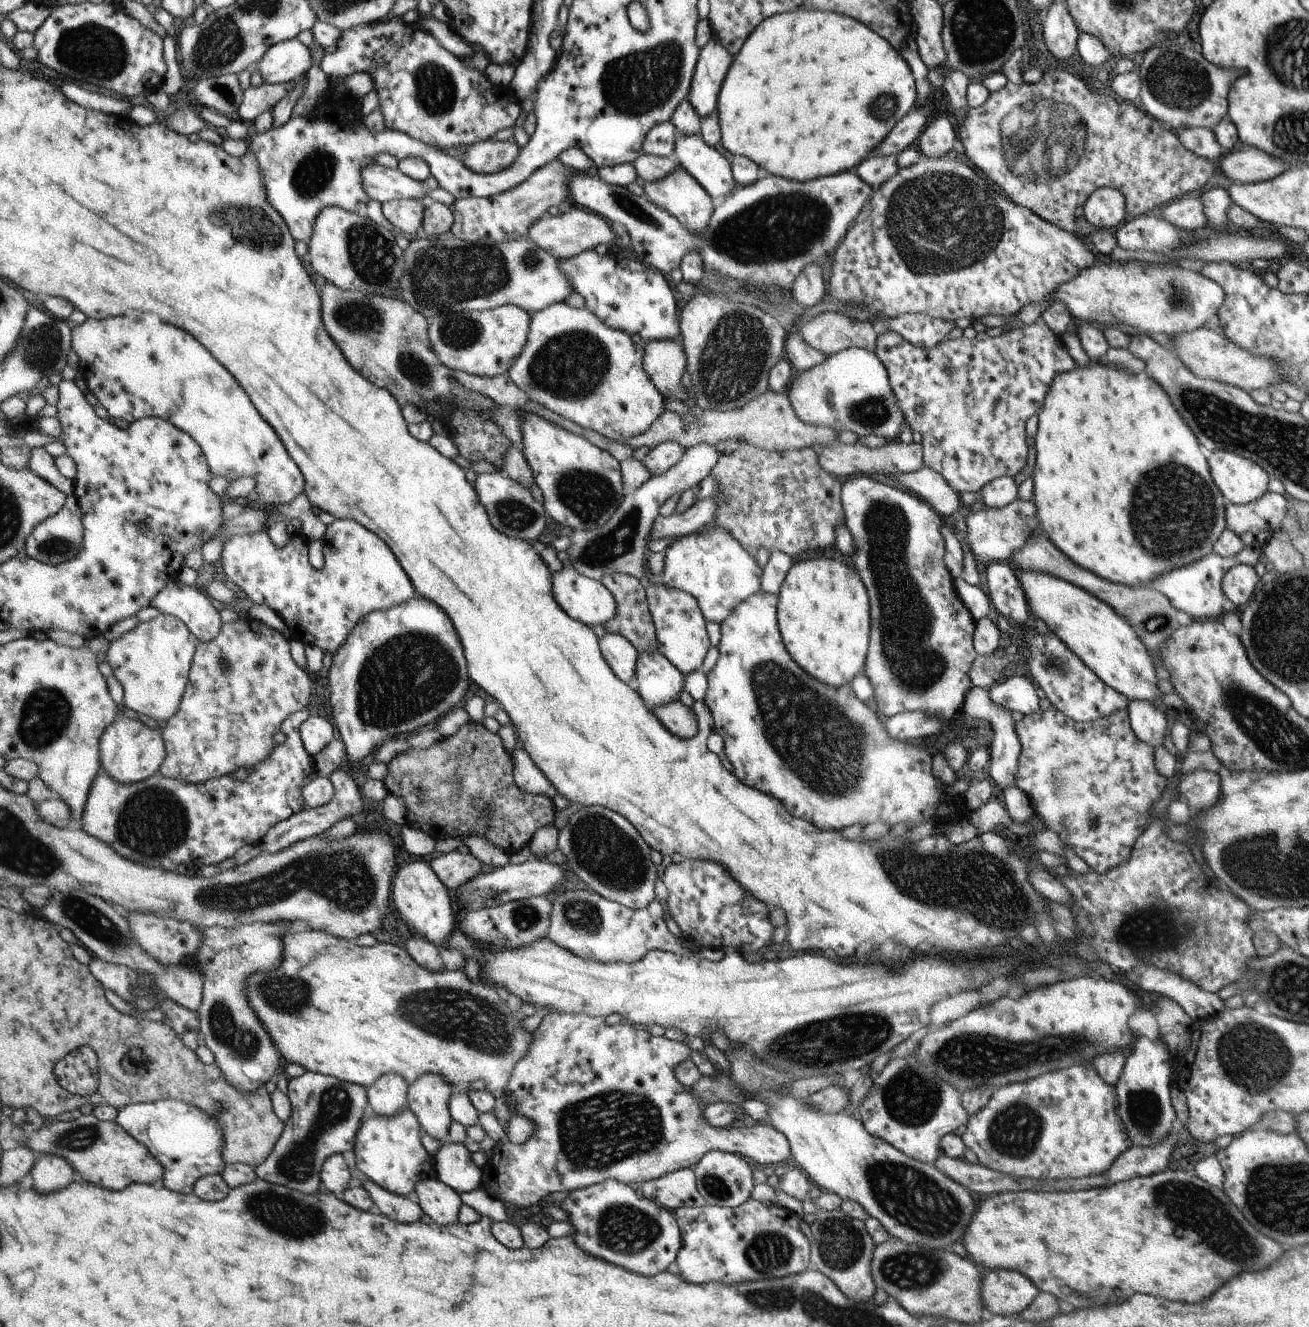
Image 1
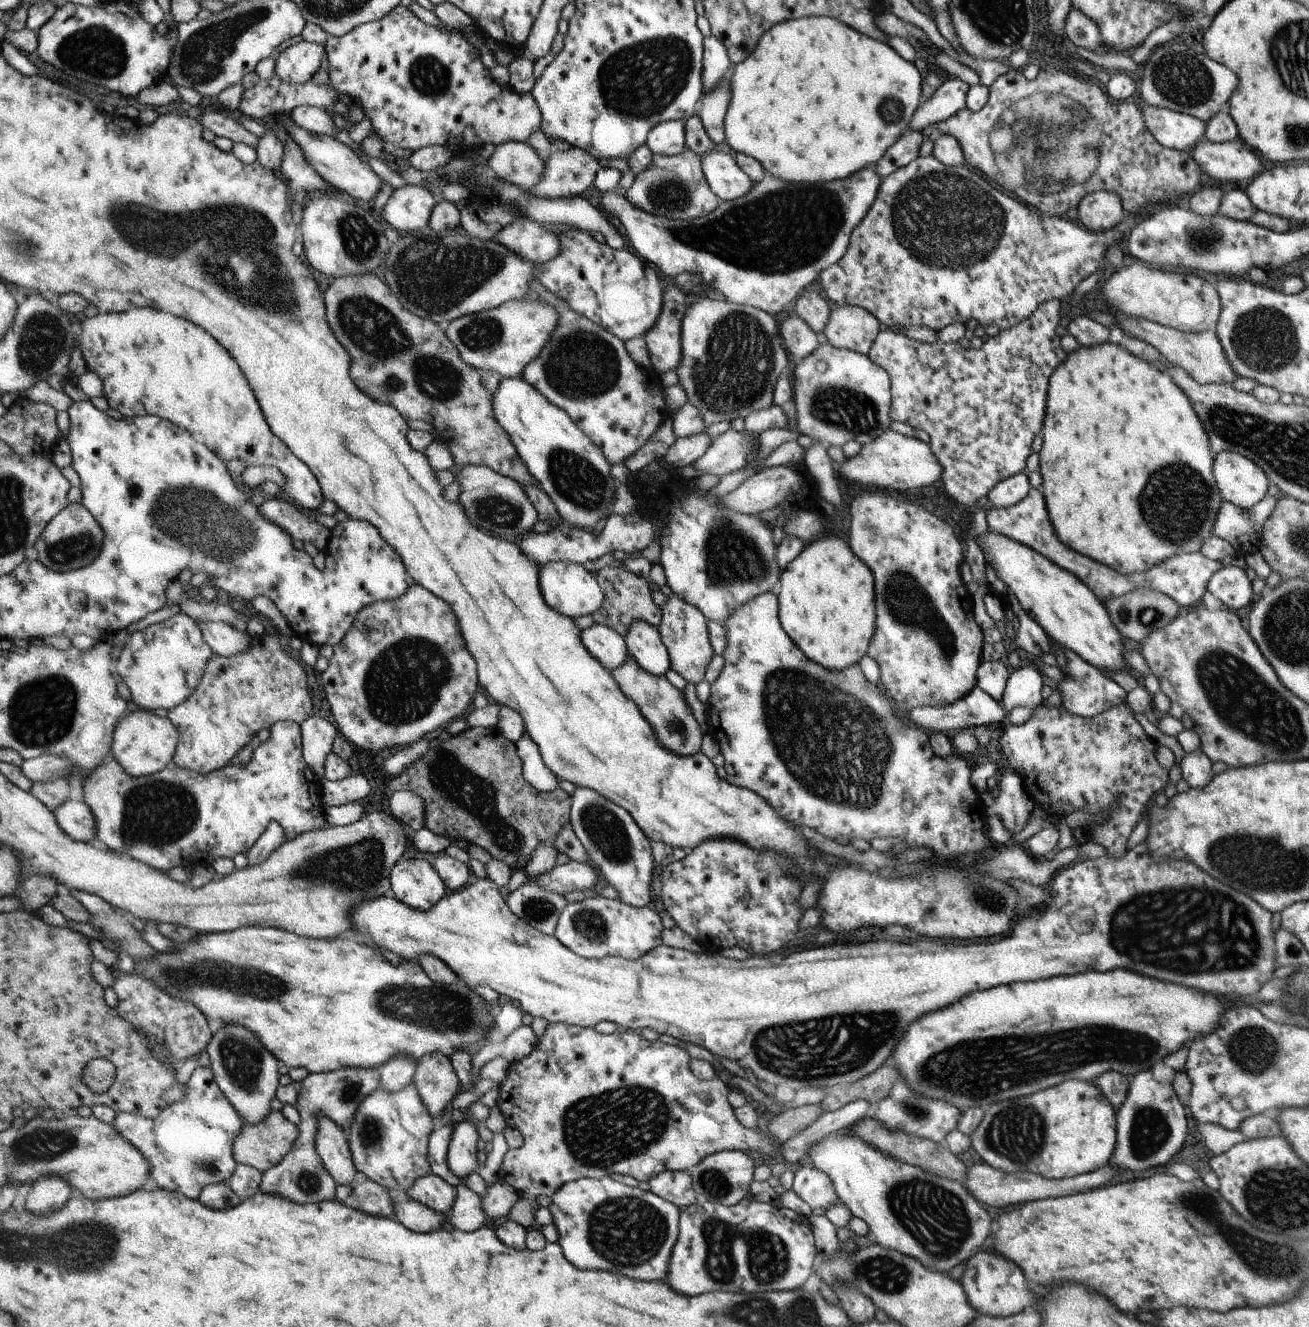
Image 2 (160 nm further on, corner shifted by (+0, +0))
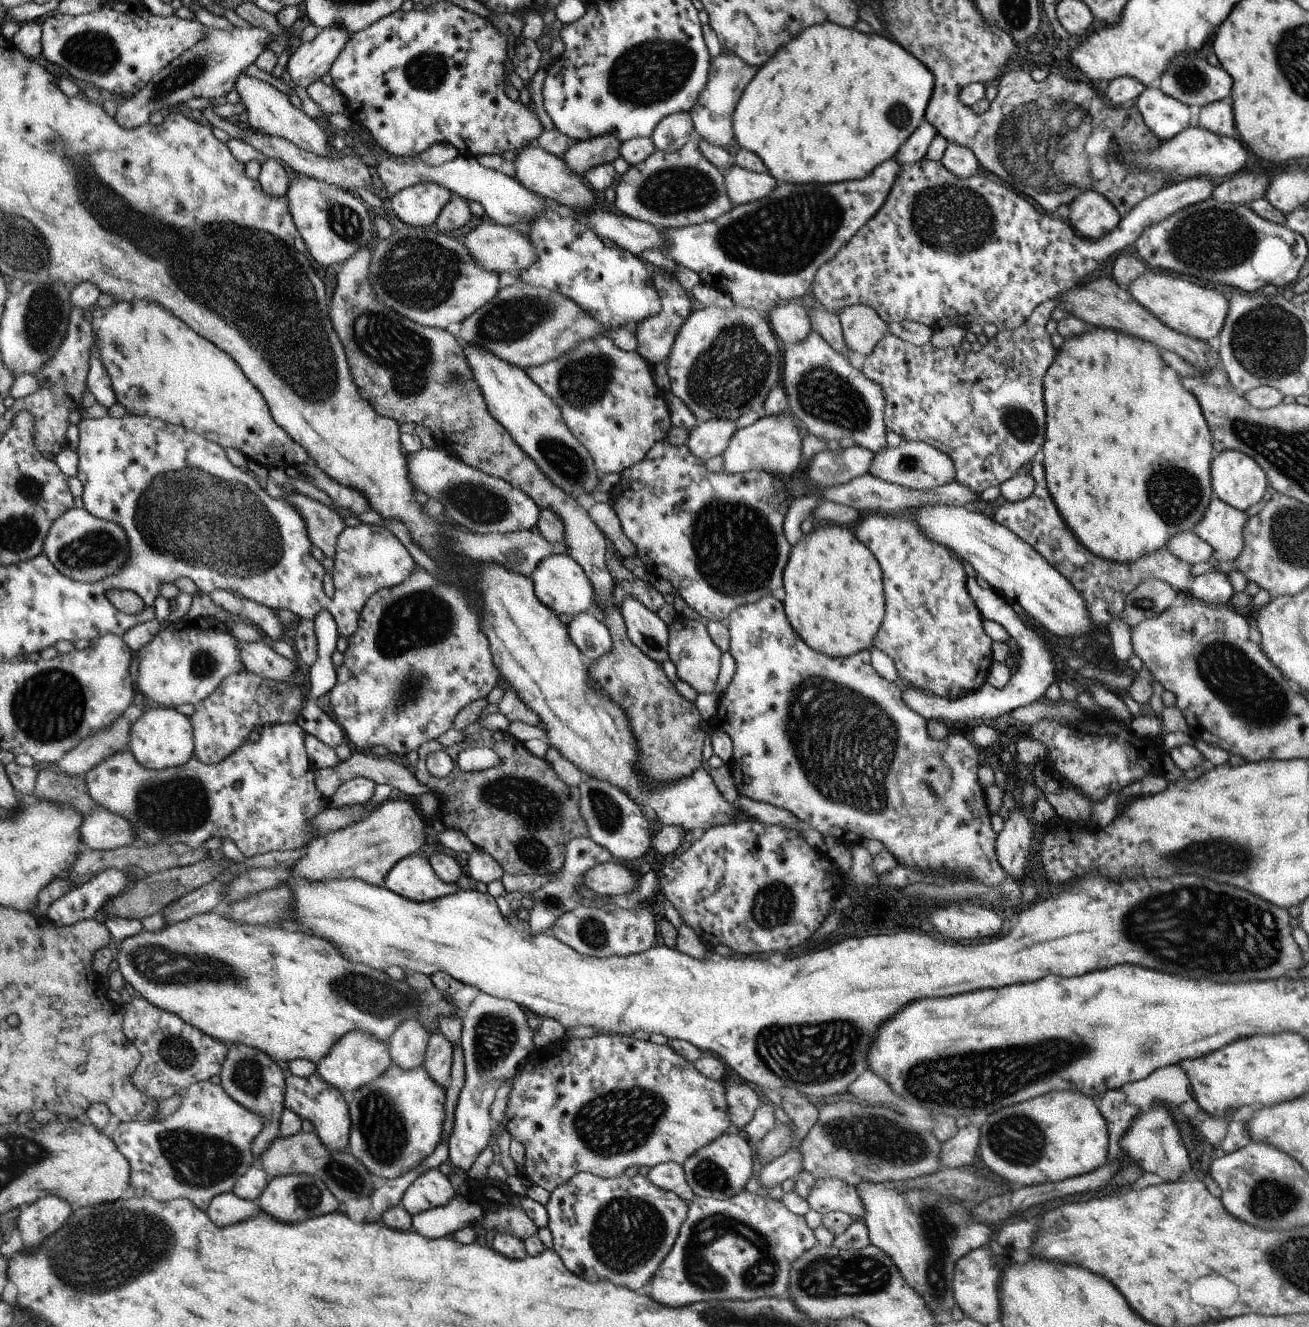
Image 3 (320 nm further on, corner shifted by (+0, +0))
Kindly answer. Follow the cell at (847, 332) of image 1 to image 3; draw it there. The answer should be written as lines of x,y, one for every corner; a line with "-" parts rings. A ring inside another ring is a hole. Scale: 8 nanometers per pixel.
857,304
838,313
850,350
870,355
889,333
888,322
870,305

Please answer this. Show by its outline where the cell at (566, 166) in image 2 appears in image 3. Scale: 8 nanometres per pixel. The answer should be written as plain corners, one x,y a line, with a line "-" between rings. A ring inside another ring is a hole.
608,133
572,143
562,158
573,171
583,177
585,172
593,166
613,163
621,156
620,147
621,140
614,133

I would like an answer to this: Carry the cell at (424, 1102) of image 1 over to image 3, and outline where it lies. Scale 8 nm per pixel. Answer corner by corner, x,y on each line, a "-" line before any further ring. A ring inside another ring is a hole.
444,1034
431,1035
422,1066
439,1085
446,1084
452,1068
452,1043

